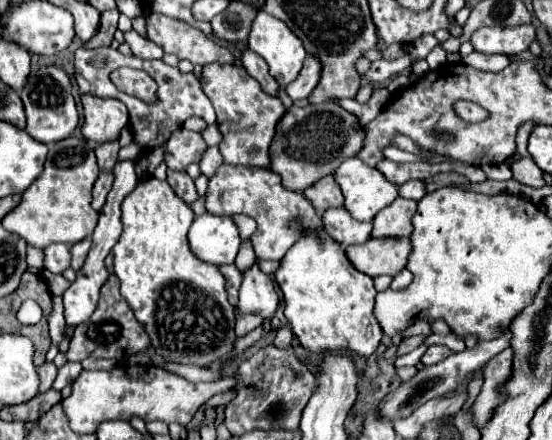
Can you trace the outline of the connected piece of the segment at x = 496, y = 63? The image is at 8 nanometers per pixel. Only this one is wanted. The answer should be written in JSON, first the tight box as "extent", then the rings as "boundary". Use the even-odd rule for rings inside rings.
{"extent":[462,51,510,71],"boundary":[[[472,51],[470,55],[462,57],[462,61],[474,69],[480,69],[480,71],[502,71],[510,65],[510,59],[504,57],[504,55],[482,55],[482,53],[476,53]]]}

